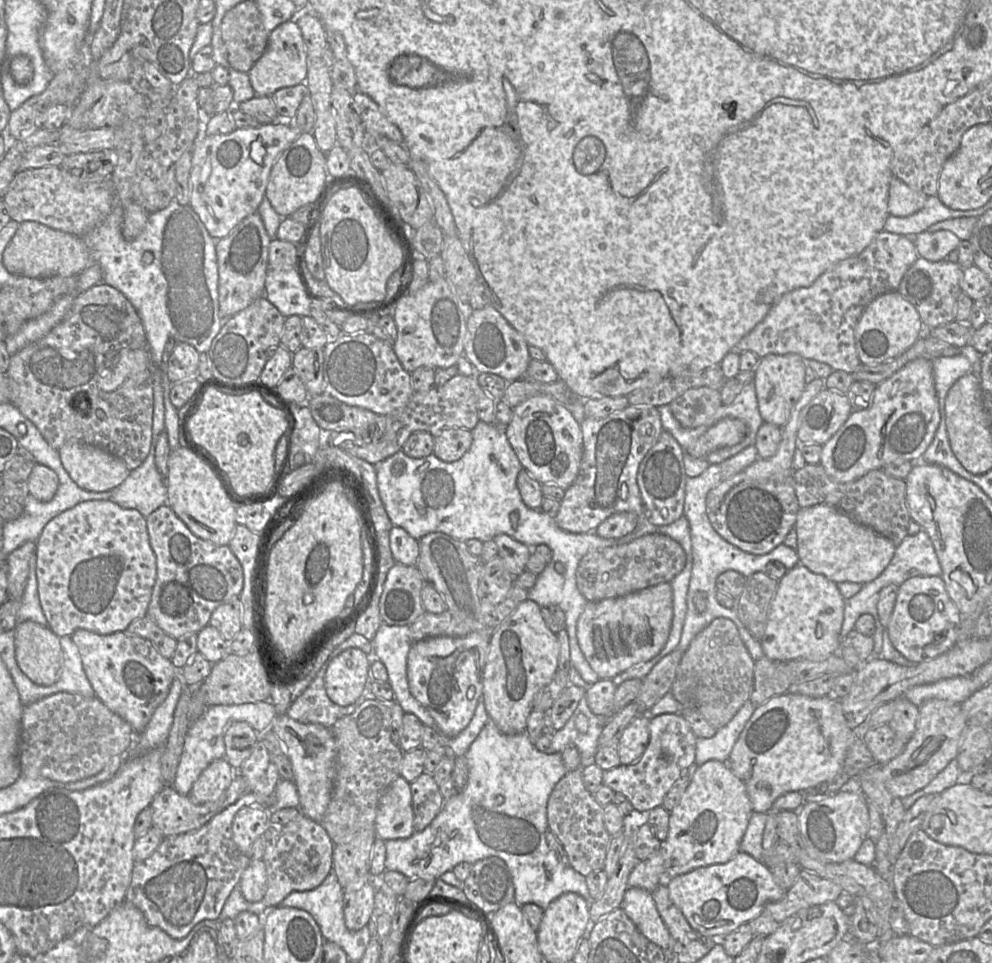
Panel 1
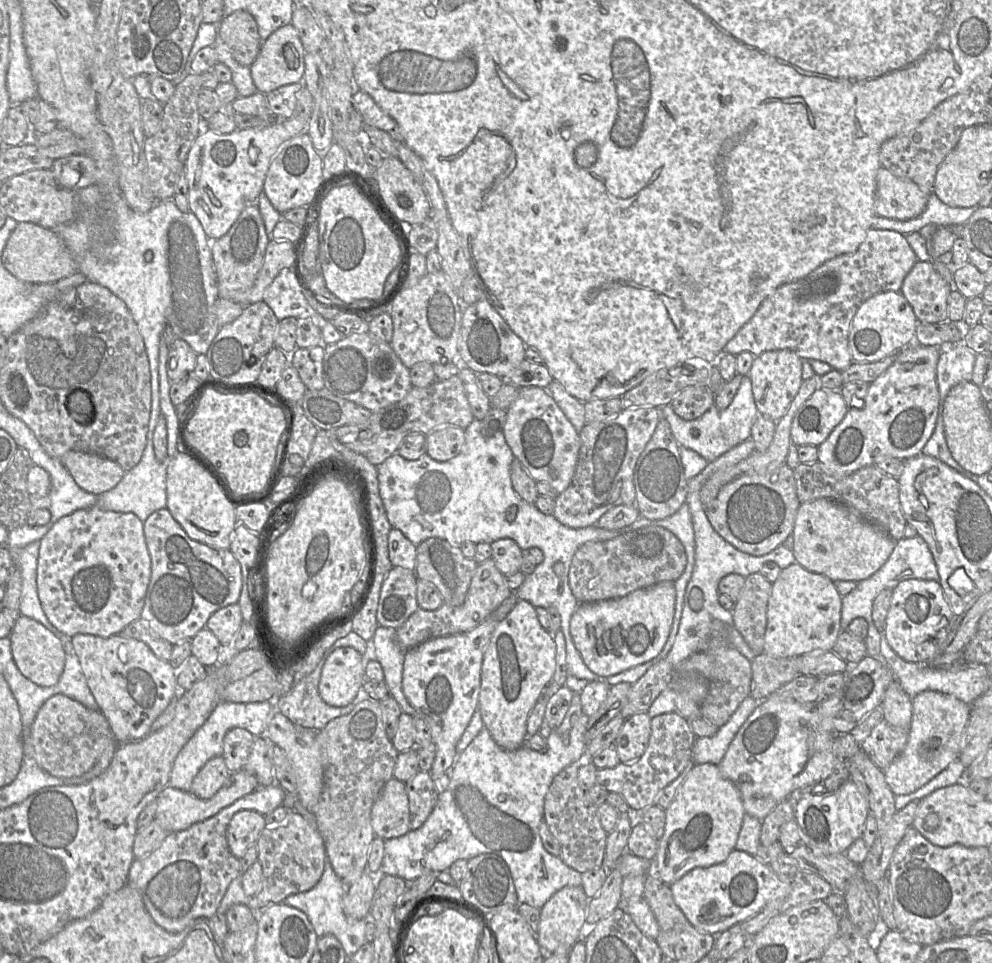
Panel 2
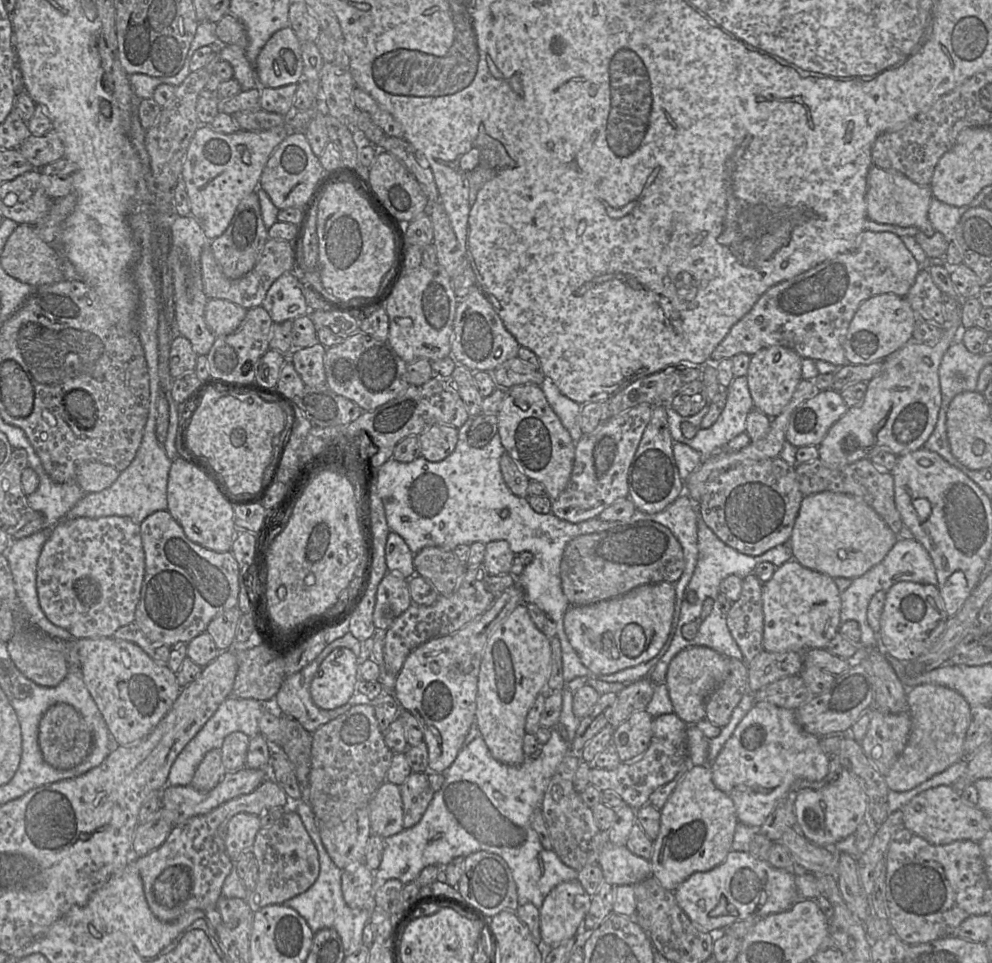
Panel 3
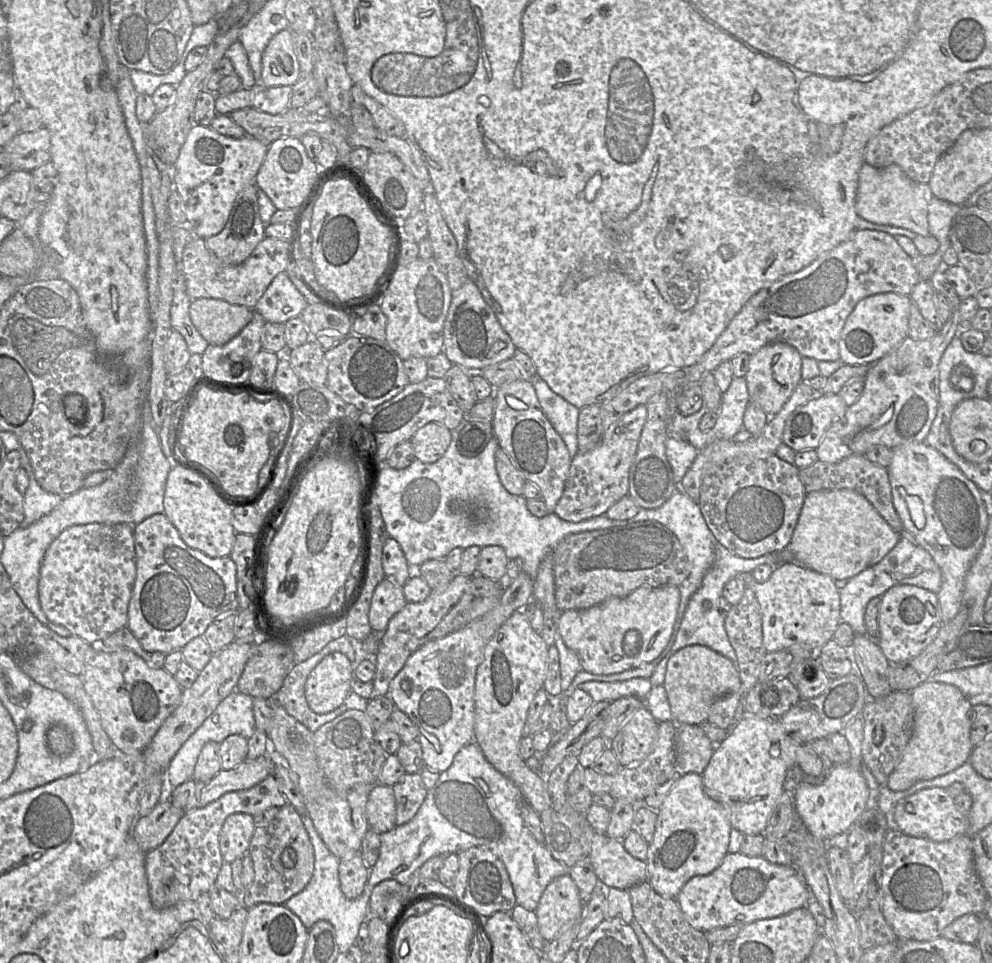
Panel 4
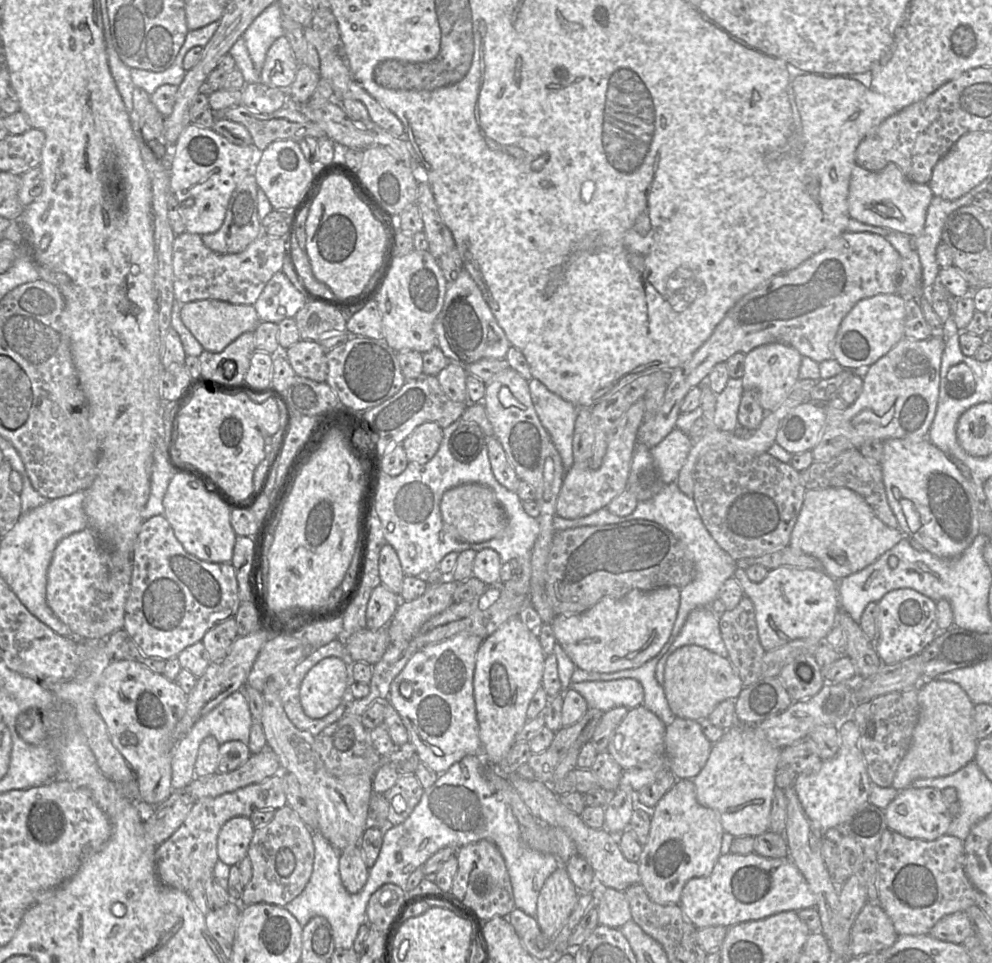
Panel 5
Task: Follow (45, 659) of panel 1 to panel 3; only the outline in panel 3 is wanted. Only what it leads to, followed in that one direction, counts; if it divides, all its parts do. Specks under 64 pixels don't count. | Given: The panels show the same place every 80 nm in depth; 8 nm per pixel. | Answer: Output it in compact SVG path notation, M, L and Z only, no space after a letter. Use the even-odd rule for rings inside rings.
M18 615L12 637L7 642L7 650L11 660L19 671L37 685L43 687L57 686L67 675L68 663L62 654L63 642L54 639L37 625Z

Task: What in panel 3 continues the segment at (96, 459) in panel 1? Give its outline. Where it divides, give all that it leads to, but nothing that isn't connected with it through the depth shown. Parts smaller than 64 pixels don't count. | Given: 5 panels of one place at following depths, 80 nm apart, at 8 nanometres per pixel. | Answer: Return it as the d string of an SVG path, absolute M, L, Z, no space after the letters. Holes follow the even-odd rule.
M90 461L78 465L75 480L85 493L93 493L108 488L119 475L120 472L112 466Z

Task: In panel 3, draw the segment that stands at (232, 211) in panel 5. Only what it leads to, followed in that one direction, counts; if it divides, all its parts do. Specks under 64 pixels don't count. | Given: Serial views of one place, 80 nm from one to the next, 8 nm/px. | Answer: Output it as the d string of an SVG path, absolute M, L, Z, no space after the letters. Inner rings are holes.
M254 191L239 203L225 232L216 239L209 240L209 244L223 274L229 279L238 279L254 268L269 238L261 214L259 198Z

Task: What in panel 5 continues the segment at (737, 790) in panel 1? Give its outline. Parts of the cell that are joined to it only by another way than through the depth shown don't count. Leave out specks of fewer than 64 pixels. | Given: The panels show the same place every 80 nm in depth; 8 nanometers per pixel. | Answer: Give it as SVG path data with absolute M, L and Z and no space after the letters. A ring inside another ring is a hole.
M678 779L654 809L651 810L650 833L638 862L640 883L644 886L650 899L661 905L679 904L683 887L689 879L711 874L721 855L724 832L719 813L702 806L697 801L693 780Z

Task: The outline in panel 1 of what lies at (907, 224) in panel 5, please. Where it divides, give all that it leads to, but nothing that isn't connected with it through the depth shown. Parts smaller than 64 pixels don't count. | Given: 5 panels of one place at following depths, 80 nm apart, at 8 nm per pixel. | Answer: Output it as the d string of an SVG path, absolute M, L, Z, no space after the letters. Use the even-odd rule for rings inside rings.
M893 176L888 190L888 213L897 217L914 214L923 207L927 197Z

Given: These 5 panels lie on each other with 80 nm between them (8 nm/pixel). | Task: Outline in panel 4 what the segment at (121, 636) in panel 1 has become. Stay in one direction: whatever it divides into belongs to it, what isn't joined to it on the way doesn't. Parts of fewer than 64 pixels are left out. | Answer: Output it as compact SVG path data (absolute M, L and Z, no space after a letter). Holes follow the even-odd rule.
M94 646L94 652L80 676L83 687L99 714L101 726L116 748L124 754L142 752L174 709L180 704L183 689L164 668L148 665L130 650L106 651Z

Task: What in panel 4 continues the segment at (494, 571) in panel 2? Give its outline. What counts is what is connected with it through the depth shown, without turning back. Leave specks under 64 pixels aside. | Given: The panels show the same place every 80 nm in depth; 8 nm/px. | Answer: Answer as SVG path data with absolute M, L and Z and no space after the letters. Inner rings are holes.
M456 574L444 589L433 589L423 602L407 602L405 607L390 621L381 635L381 642L375 655L376 673L370 699L388 694L390 682L404 667L407 659L427 642L444 637L463 628L463 610L473 601L472 577Z

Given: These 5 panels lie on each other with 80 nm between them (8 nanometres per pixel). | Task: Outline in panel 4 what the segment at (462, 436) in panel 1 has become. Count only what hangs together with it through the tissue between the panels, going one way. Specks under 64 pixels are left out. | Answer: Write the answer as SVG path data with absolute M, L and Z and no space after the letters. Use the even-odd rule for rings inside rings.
M429 422L418 429L410 441L416 459L424 463L434 463L444 455L451 439L451 430L446 426Z

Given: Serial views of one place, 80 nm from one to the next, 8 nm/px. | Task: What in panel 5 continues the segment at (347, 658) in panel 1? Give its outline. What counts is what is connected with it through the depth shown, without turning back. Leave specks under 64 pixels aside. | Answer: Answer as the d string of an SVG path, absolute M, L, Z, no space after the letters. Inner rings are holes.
M327 657L314 665L300 686L300 702L304 713L319 719L334 711L355 680L350 667L338 657Z

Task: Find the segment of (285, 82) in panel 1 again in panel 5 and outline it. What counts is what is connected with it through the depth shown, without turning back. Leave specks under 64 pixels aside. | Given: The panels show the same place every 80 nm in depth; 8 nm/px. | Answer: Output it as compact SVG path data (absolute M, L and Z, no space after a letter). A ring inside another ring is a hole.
M279 37L269 48L260 72L261 83L269 87L288 89L300 64L294 56L289 40Z

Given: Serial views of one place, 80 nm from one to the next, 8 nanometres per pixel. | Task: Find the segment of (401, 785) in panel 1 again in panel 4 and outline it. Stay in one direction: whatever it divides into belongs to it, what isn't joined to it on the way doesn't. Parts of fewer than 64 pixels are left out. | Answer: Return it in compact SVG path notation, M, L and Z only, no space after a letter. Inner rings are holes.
M376 784L369 793L367 819L370 829L383 834L396 825L396 798L393 787Z

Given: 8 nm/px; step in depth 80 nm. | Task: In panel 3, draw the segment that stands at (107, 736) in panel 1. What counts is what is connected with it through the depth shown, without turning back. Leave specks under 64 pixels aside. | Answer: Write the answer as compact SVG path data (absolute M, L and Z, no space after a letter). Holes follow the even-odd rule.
M57 703L43 714L39 723L39 746L44 760L59 770L81 763L92 748L92 734L79 712L69 704Z

